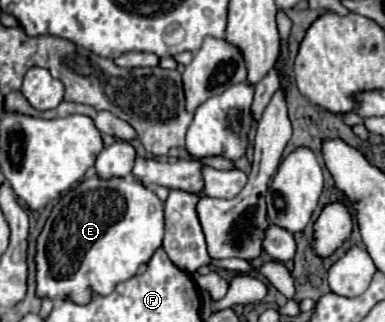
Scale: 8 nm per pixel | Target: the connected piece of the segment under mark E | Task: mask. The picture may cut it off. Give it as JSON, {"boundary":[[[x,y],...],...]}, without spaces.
{"boundary":[[[92,176],[68,190],[52,208],[36,240],[36,296],[50,300],[74,300],[90,304],[94,296],[108,296],[114,286],[136,274],[138,266],[148,262],[162,246],[164,202],[140,180]]]}

